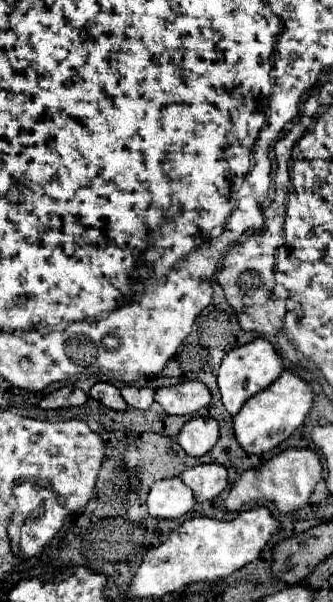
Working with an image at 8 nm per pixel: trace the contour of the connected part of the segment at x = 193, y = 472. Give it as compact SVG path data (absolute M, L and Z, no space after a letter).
M203 464L185 470L181 480L193 490L197 502L207 502L225 490L227 470L221 464Z

